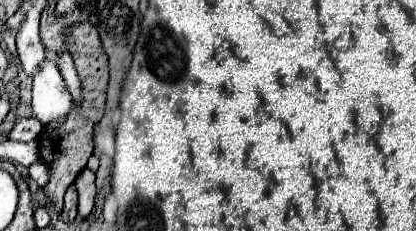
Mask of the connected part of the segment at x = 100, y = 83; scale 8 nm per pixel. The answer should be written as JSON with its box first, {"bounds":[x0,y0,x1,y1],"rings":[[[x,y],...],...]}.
{"bounds":[38,21,108,213],"rings":[[[90,21],[72,23],[72,25],[68,27],[68,33],[64,35],[64,41],[66,41],[66,45],[68,45],[68,51],[70,51],[70,55],[72,55],[74,63],[76,63],[76,71],[78,71],[78,77],[80,77],[80,83],[82,83],[82,101],[80,101],[80,105],[76,105],[76,103],[72,101],[72,107],[70,107],[70,111],[68,111],[68,115],[66,115],[66,121],[64,121],[64,123],[56,123],[55,125],[50,124],[45,126],[50,128],[49,130],[54,128],[58,132],[58,135],[60,135],[60,137],[51,137],[54,140],[54,144],[40,144],[40,141],[38,140],[40,160],[42,160],[50,168],[50,179],[48,179],[48,183],[42,187],[42,191],[46,193],[46,199],[52,203],[52,209],[54,209],[56,213],[60,213],[60,211],[62,211],[62,197],[64,197],[64,191],[68,189],[68,185],[72,185],[72,183],[74,183],[76,175],[78,175],[78,173],[86,167],[86,161],[88,161],[88,157],[92,155],[92,149],[94,149],[94,145],[92,145],[92,129],[94,129],[94,123],[98,123],[98,121],[102,119],[102,115],[104,115],[104,111],[102,111],[102,109],[104,109],[106,85],[108,85],[108,57],[106,57],[106,53],[104,53],[102,43],[100,43],[98,29],[96,29]]]}

